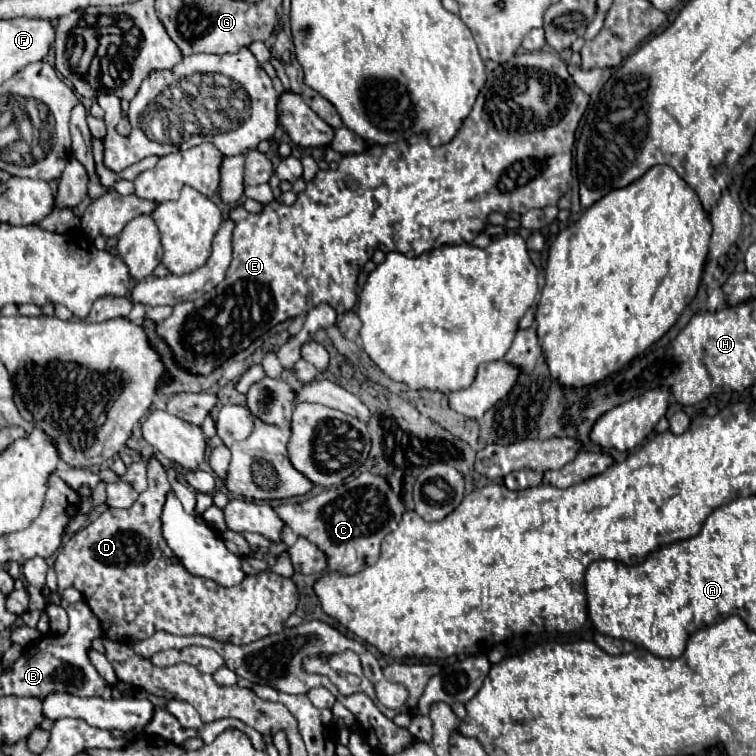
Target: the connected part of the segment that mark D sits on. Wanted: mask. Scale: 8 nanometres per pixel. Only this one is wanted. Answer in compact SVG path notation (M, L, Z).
M152 457L148 463L148 489L140 493L136 503L128 509L108 507L96 521L78 531L60 549L54 563L54 571L58 575L58 591L62 593L70 585L78 589L92 613L98 617L104 637L120 643L142 641L156 631L168 631L172 635L206 635L224 643L248 645L266 635L280 633L284 629L282 623L296 611L296 585L290 579L272 573L272 569L266 569L258 575L248 575L240 585L234 587L222 587L204 577L192 577L192 573L188 573L184 565L176 561L176 555L172 553L172 549L168 549L160 531L160 515L168 491L170 481L166 477L166 471L162 463Z

